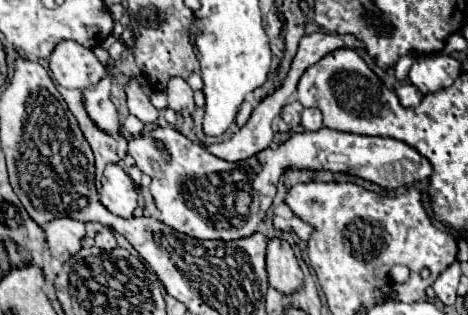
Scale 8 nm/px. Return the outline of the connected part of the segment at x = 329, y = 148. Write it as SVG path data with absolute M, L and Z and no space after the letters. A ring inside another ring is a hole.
M154 126L140 136L128 136L128 152L142 174L152 178L150 192L160 210L160 220L198 240L240 240L258 232L276 196L280 174L290 168L348 172L370 180L386 190L410 186L432 176L432 164L412 146L396 138L362 136L322 128L318 132L290 134L276 150L266 148L256 156L240 162L226 162L212 156L198 142L188 140L170 126Z

